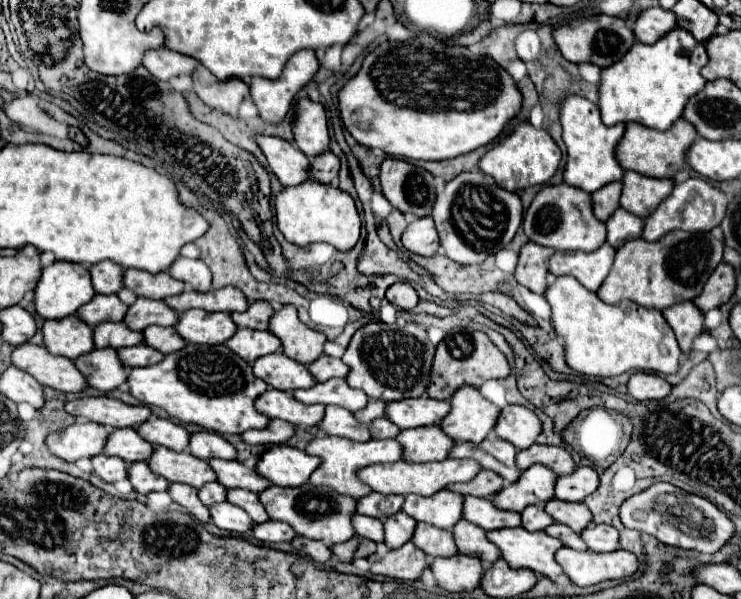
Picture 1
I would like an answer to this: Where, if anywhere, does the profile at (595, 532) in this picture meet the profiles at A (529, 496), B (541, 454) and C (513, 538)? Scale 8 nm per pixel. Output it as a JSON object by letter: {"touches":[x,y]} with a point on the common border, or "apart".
{"A":"apart","B":"apart","C":"apart"}

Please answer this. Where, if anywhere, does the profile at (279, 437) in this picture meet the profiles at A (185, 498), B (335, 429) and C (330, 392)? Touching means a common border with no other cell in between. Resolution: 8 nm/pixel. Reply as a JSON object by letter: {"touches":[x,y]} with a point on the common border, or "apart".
{"A":"apart","B":"apart","C":"apart"}

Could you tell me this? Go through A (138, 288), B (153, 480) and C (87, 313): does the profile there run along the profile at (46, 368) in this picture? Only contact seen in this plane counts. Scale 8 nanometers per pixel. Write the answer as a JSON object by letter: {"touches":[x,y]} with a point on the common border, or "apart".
{"A":"apart","B":"apart","C":"apart"}

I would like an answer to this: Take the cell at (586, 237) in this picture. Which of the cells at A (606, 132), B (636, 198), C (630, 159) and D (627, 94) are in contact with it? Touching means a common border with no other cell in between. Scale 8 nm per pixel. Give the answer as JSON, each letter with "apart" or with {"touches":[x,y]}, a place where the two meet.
{"A":{"touches":[577,187]},"B":"apart","C":"apart","D":"apart"}

